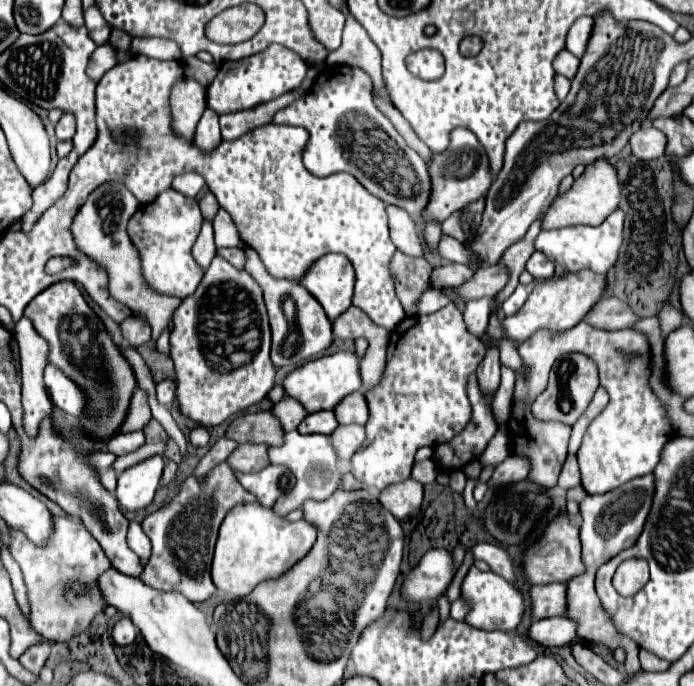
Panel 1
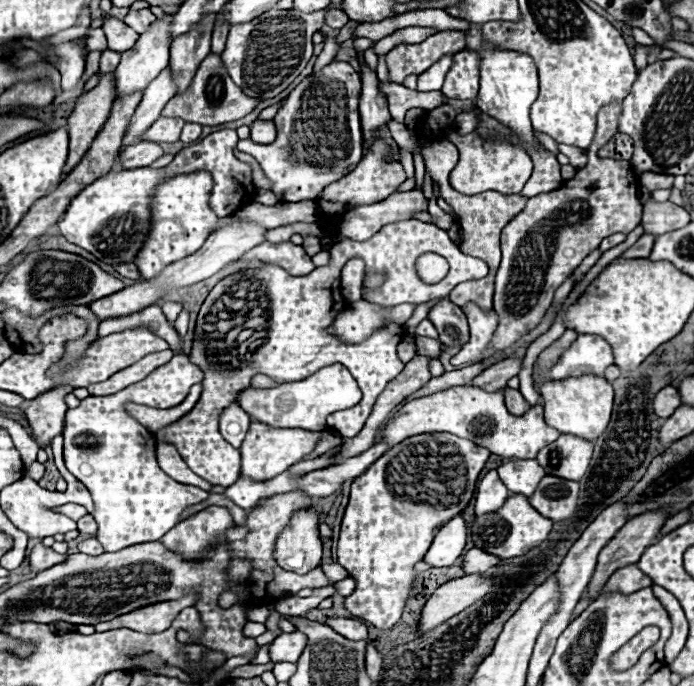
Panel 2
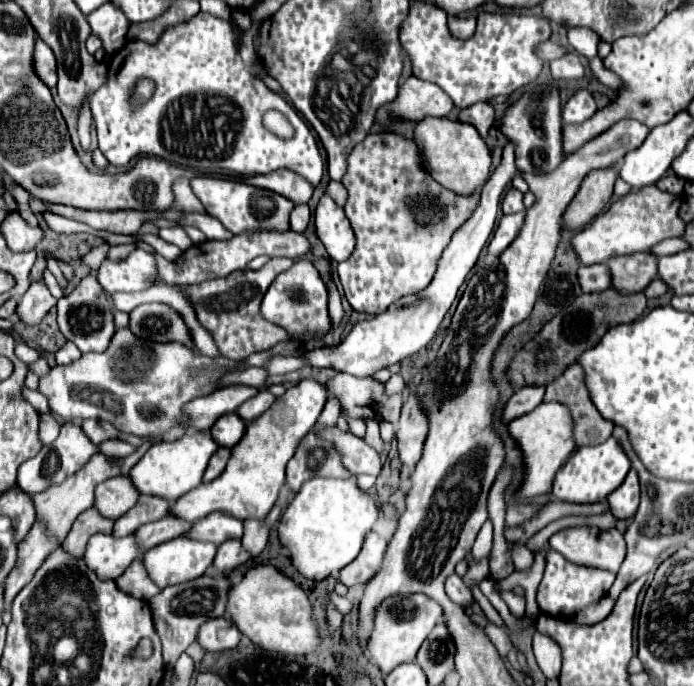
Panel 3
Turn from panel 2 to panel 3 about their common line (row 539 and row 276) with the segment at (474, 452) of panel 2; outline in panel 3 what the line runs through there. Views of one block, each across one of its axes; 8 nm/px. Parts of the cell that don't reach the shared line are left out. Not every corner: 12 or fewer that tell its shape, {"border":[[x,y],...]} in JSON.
{"border":[[368,134],[342,184],[350,306],[380,314],[432,282],[480,194]]}

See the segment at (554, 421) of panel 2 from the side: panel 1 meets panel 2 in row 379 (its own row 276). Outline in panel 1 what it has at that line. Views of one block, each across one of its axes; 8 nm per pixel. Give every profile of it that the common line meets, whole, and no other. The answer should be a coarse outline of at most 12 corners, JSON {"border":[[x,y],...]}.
{"border":[[590,270],[540,284],[502,334],[522,344],[538,330],[574,328],[600,300]]}

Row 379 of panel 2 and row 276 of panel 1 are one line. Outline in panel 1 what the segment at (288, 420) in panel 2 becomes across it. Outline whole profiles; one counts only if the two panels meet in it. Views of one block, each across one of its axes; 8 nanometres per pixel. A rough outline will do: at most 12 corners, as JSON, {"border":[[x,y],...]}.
{"border":[[342,254],[320,258],[300,284],[330,320],[352,306]]}

